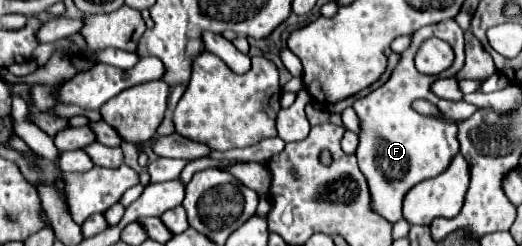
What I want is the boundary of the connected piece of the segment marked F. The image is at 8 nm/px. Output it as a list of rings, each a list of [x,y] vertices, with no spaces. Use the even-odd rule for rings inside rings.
[[[454,19],[422,27],[412,35],[412,45],[402,53],[402,59],[396,65],[392,77],[382,87],[374,89],[368,97],[362,97],[354,103],[354,111],[362,119],[362,131],[358,135],[360,145],[358,145],[358,151],[356,151],[358,167],[364,173],[368,187],[370,187],[372,211],[378,213],[380,217],[384,217],[390,223],[396,223],[398,219],[402,219],[404,193],[412,185],[444,173],[444,169],[448,169],[448,165],[452,163],[452,159],[458,153],[456,121],[470,117],[476,111],[476,107],[466,103],[466,101],[454,103],[454,101],[438,99],[430,91],[430,83],[436,81],[438,77],[454,75],[456,71],[462,69],[462,65],[464,65],[464,35],[462,35],[462,29],[458,27],[458,23]],[[430,37],[438,37],[442,41],[448,41],[450,47],[454,49],[452,67],[446,69],[442,75],[434,75],[434,77],[422,75],[414,67],[416,51]],[[414,99],[426,99],[426,101],[434,103],[444,113],[446,119],[430,119],[430,117],[418,115],[410,107]]]

